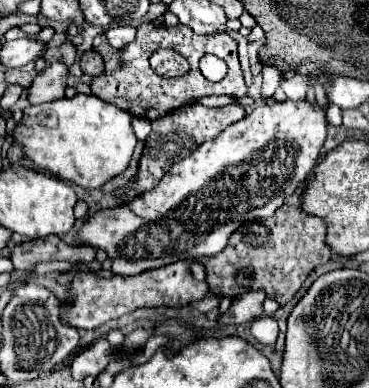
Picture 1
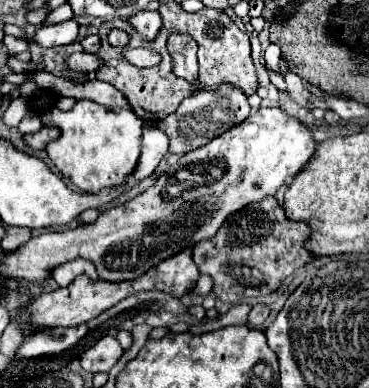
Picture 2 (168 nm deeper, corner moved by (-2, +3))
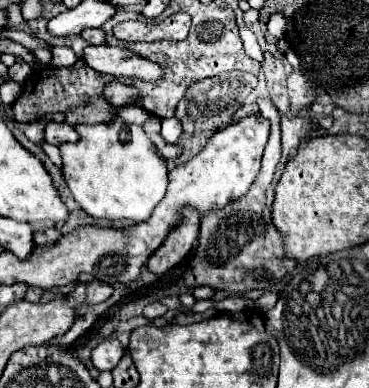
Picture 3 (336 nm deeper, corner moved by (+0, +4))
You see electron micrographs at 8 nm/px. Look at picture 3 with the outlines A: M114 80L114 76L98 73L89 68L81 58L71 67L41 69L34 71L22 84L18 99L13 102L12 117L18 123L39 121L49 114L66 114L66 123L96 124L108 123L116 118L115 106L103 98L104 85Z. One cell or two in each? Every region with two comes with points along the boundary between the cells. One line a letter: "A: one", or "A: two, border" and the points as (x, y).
A: one

